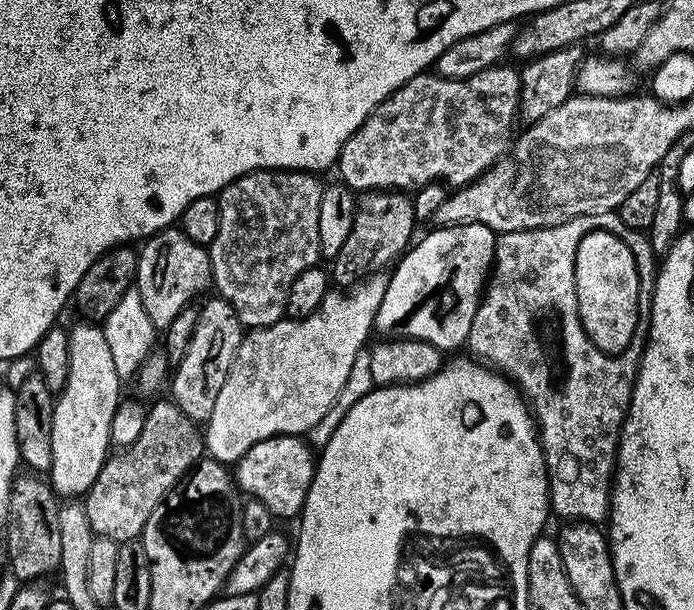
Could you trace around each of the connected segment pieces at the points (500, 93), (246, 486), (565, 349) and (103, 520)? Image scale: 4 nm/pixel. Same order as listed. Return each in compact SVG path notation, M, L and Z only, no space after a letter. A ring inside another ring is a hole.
M504 67L487 68L470 78L457 80L421 74L394 90L394 94L387 96L342 146L338 161L339 179L357 193L399 190L405 194L437 182L453 186L479 181L479 176L484 176L509 151L514 140L512 127L518 121L520 111L520 74L515 67Z
M299 435L266 438L250 446L234 464L234 479L241 493L253 500L260 500L272 512L273 517L299 517L304 511L306 494L316 473L318 456L307 439Z
M613 210L611 212L603 212L602 214L579 216L573 220L567 220L558 226L550 226L549 228L500 232L496 237L496 259L490 269L490 279L486 284L486 295L481 299L478 310L474 314L474 322L470 326L470 334L468 335L468 343L466 345L467 351L472 351L473 353L469 353L479 363L495 370L499 375L507 376L522 393L534 417L534 423L540 437L540 445L544 448L544 465L548 468L548 503L555 515L557 512L558 515L564 516L560 518L568 522L600 522L608 515L610 485L614 479L616 470L616 446L620 443L620 428L624 425L624 417L628 414L628 403L632 401L632 386L636 382L636 370L640 363L641 354L641 349L639 347L636 348L636 346L629 347L621 355L608 355L604 353L584 332L583 323L580 320L578 298L575 292L575 252L578 250L582 238L586 237L586 234L600 229L617 235L622 242L626 242L626 245L630 248L630 253L636 259L637 274L640 275L641 285L651 285L658 271L658 253L652 249L649 237L645 233L635 232L630 226L626 226L626 222L622 222L619 211Z
M171 398L160 400L153 408L149 407L145 411L142 434L134 438L129 448L109 455L98 478L93 482L92 489L86 494L89 524L97 537L108 537L117 542L132 542L139 537L146 526L146 518L154 514L156 507L164 503L164 497L187 477L205 455L205 437L201 429L196 429L195 424L193 417Z

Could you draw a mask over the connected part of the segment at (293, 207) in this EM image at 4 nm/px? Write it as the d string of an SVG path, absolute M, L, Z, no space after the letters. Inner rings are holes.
M261 170L258 172L248 172L244 176L240 176L234 182L230 182L218 194L220 201L220 221L218 222L218 234L214 234L214 242L207 245L208 260L212 263L210 273L211 283L216 283L219 299L230 302L230 306L234 306L236 317L240 319L245 329L255 330L258 328L269 328L271 324L285 319L287 310L287 296L291 288L291 284L304 270L310 270L317 267L321 263L322 257L319 248L319 230L318 220L319 211L322 205L325 185L320 184L321 177L319 175L305 172L303 170Z

